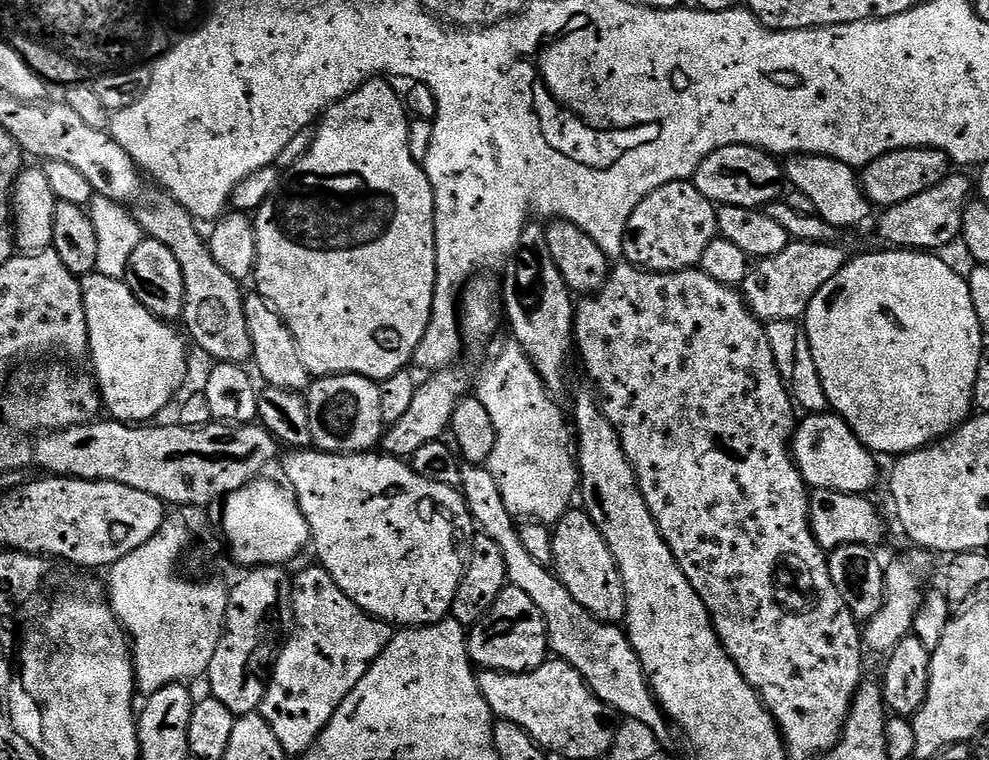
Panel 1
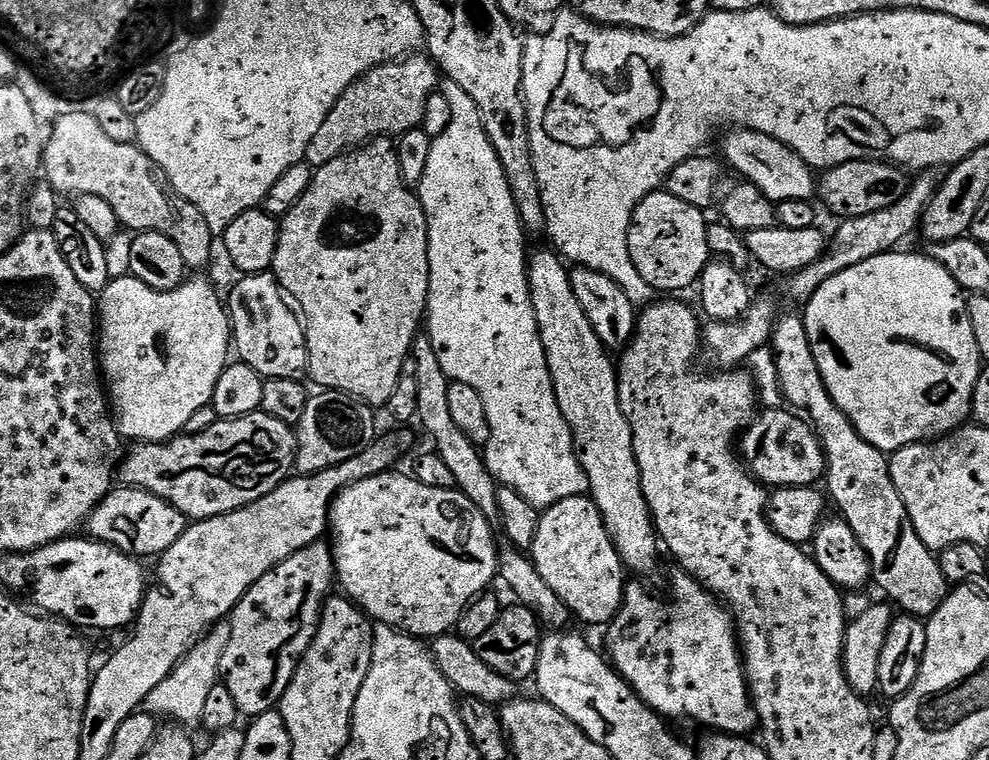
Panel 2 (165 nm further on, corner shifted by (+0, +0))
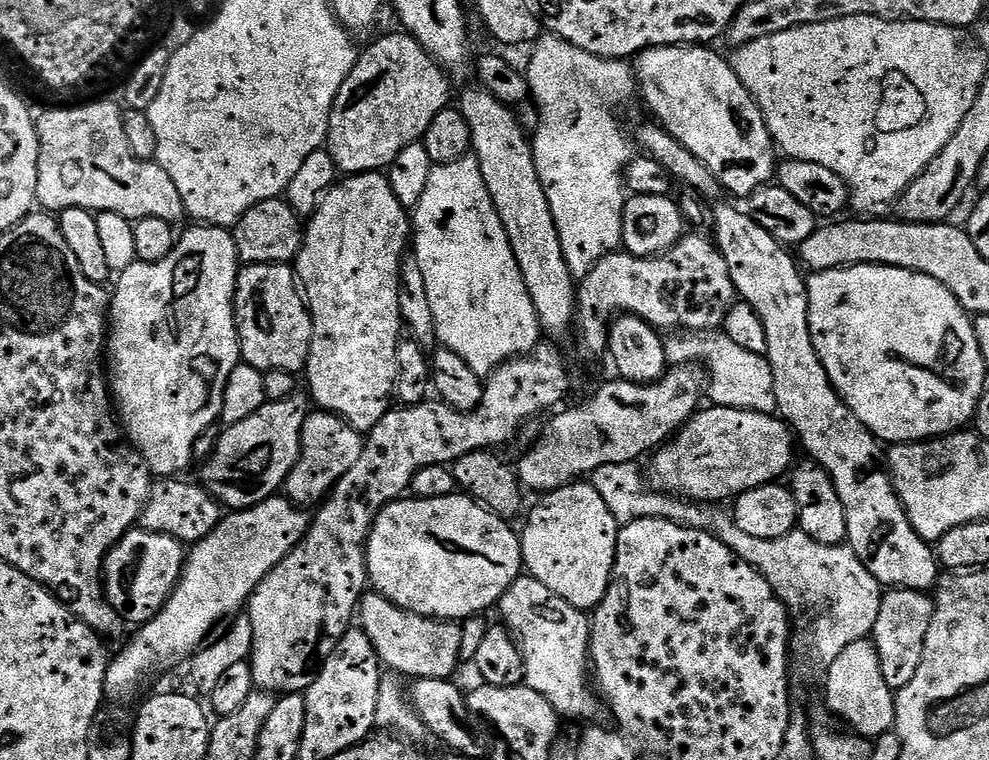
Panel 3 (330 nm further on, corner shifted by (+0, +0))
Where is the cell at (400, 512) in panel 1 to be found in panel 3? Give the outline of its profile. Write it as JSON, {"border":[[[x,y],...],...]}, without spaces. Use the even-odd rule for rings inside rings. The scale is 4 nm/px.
{"border":[[[453,494],[446,498],[401,498],[388,504],[378,515],[376,521],[372,523],[372,529],[368,535],[368,579],[371,587],[379,596],[384,596],[394,606],[398,606],[404,612],[413,612],[419,616],[425,616],[431,620],[446,620],[449,622],[463,622],[471,616],[479,616],[487,613],[487,608],[495,609],[500,603],[500,599],[510,590],[510,586],[522,575],[524,568],[524,555],[520,549],[520,536],[512,529],[513,525],[495,516],[489,508],[484,508],[477,500],[472,499],[467,494]]]}

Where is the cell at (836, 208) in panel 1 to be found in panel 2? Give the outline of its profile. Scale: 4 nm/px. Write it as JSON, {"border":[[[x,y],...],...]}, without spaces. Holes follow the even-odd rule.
{"border":[[[737,127],[729,132],[732,133],[724,140],[723,156],[727,167],[740,175],[737,177],[758,186],[766,198],[781,204],[791,200],[812,200],[817,195],[817,173],[798,153],[790,150],[790,146],[761,132],[754,132],[751,128]]]}

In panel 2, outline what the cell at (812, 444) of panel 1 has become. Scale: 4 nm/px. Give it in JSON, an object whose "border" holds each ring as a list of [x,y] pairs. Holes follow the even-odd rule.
{"border":[[[769,407],[753,419],[742,436],[742,459],[748,471],[761,484],[773,489],[819,485],[826,476],[824,448],[820,438],[803,415],[792,410],[784,411],[783,407]]]}

